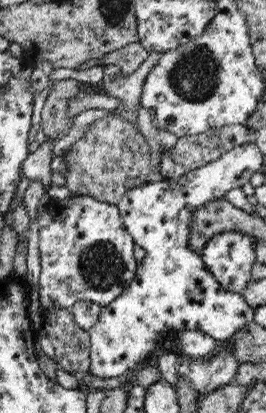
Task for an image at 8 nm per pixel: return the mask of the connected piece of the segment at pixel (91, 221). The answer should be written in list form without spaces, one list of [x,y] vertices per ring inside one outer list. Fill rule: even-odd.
[[[70,195],[69,197],[61,200],[51,198],[49,203],[45,206],[41,214],[39,214],[38,226],[38,236],[40,237],[40,259],[41,259],[41,270],[39,274],[39,282],[37,282],[39,287],[39,308],[41,308],[42,313],[39,318],[43,315],[54,311],[55,309],[67,309],[69,310],[78,300],[91,301],[100,304],[102,307],[111,304],[121,292],[123,288],[127,288],[135,276],[135,270],[137,270],[137,259],[133,257],[133,246],[135,246],[135,241],[133,237],[129,234],[129,231],[125,228],[125,225],[121,222],[121,215],[119,214],[119,209],[117,205],[101,202],[96,198],[87,195]]]

